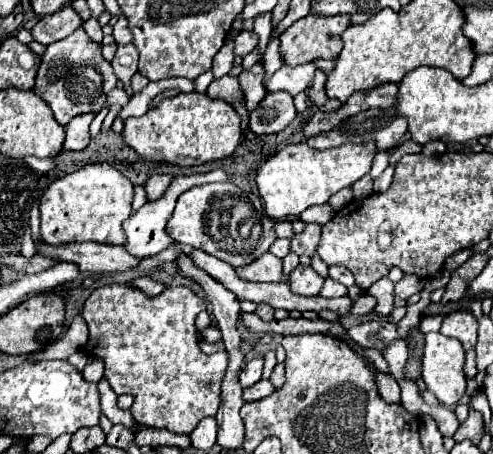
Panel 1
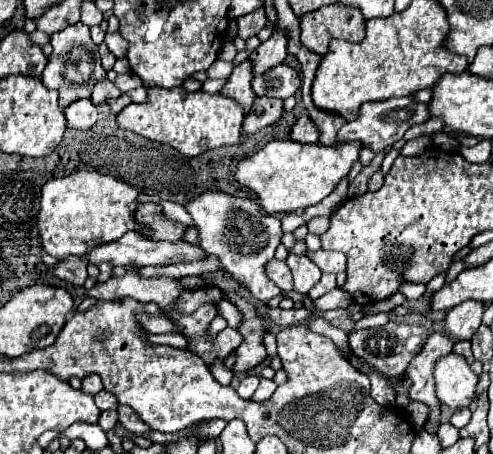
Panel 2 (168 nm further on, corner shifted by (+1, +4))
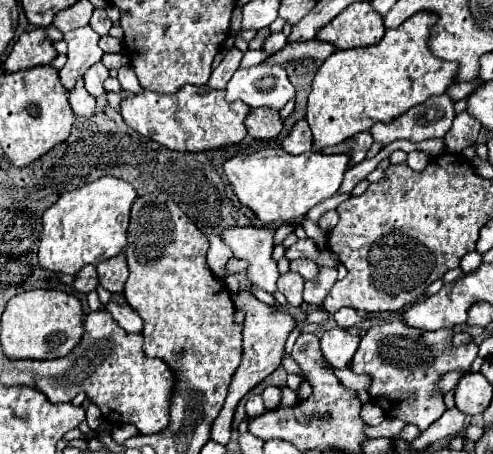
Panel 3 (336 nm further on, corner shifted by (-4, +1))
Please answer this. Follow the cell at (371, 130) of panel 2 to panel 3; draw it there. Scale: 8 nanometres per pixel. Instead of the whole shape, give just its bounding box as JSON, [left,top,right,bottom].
[371,94,457,146]

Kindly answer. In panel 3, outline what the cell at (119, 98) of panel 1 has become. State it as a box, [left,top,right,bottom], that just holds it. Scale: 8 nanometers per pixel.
[83,62,109,96]

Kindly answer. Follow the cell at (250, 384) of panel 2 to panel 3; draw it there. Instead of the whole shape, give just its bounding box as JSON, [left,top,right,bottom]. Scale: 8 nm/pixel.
[245,396,265,418]

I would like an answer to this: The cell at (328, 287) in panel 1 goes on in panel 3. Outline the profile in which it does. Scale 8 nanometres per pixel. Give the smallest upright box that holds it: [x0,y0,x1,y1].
[303,266,337,306]

